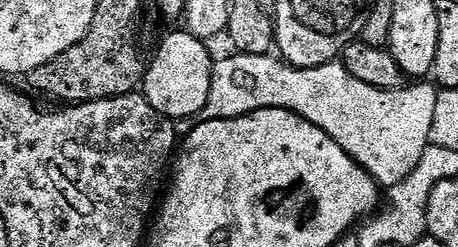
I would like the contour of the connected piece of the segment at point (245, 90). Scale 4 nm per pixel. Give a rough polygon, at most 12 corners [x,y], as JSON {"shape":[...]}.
{"shape":[[342,61],[213,63],[206,122],[279,108],[389,189],[431,144],[439,90],[365,84]]}

